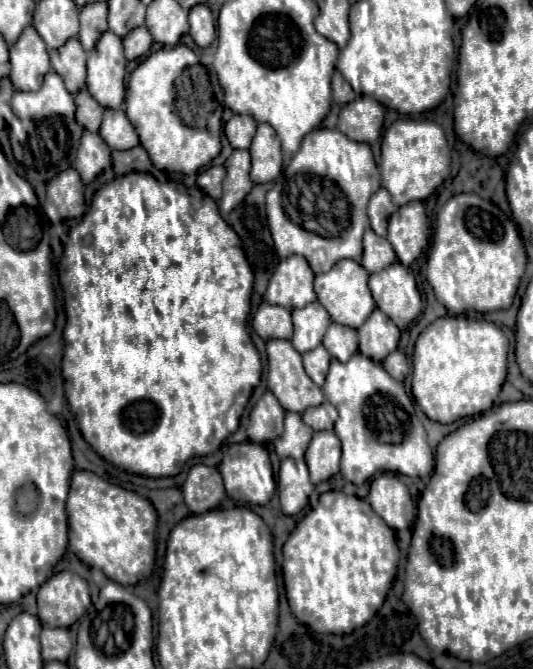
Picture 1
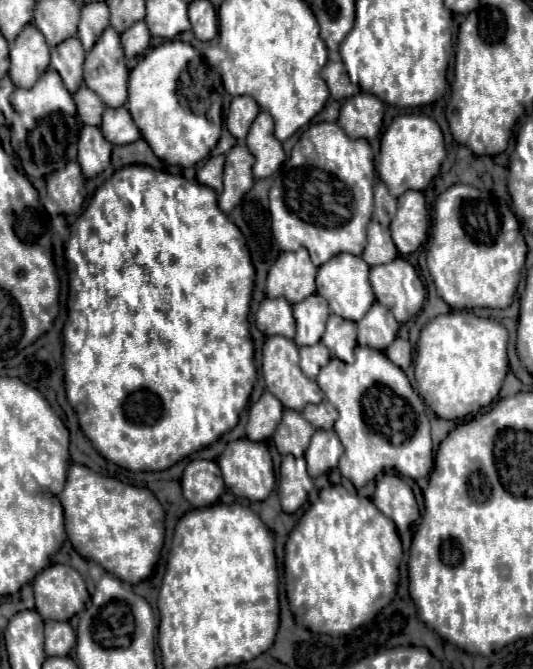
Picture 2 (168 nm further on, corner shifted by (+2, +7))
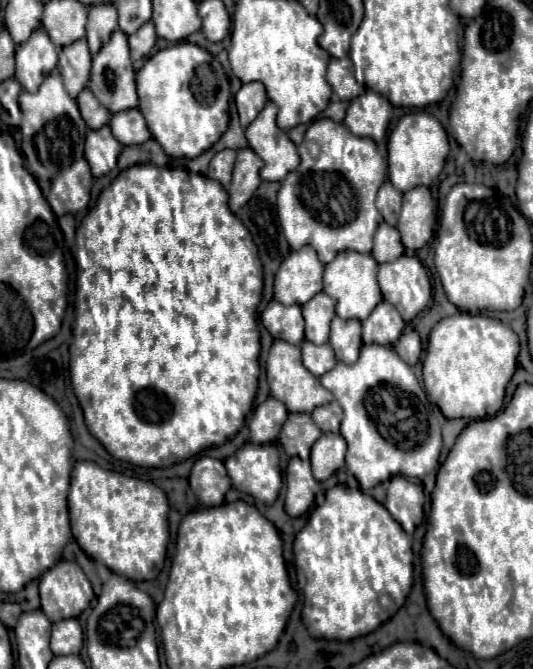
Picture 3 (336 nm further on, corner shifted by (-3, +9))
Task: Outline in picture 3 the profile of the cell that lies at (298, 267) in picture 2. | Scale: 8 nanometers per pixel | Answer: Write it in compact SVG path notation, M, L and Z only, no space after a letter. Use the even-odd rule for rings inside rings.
M313 247L293 251L275 273L275 299L283 305L303 305L321 291L323 263Z

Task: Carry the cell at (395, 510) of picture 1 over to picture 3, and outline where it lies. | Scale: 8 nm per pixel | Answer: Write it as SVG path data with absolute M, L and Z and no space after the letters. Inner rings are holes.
M393 477L387 489L385 507L401 527L413 535L415 527L423 521L423 489L405 477Z

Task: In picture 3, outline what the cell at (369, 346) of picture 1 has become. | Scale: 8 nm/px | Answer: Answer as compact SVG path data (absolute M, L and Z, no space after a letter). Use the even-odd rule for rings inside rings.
M381 301L363 321L363 343L393 345L399 339L403 327L405 323L395 307L391 307L387 301Z

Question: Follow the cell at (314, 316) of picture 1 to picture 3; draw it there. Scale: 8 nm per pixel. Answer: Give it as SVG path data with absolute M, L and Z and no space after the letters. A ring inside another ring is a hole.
M317 293L311 301L303 305L303 317L305 317L305 339L323 345L329 341L329 323L335 315L335 301L325 295Z

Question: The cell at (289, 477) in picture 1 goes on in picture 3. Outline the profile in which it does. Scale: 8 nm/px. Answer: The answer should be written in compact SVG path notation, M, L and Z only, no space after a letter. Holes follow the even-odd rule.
M295 457L287 465L287 497L285 497L285 511L291 517L301 517L309 511L315 501L315 493L319 483L311 475L309 461Z

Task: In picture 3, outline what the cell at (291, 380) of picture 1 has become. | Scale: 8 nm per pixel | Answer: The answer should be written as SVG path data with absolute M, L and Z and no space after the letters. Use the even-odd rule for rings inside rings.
M273 341L273 347L267 357L267 381L271 387L271 395L285 403L291 413L311 413L315 407L325 405L333 399L333 395L319 383L315 375L311 375L301 363L301 349L287 341Z

